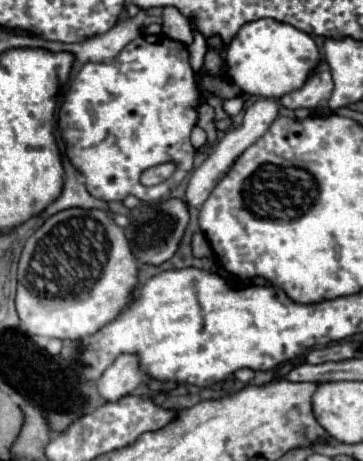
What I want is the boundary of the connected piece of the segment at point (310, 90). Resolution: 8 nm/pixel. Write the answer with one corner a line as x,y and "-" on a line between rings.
321,63
315,73
307,79
307,83
297,89
295,93
287,93
279,99
279,103
287,109
315,109
321,101
327,101
331,97
333,83
331,83
331,73
327,63

